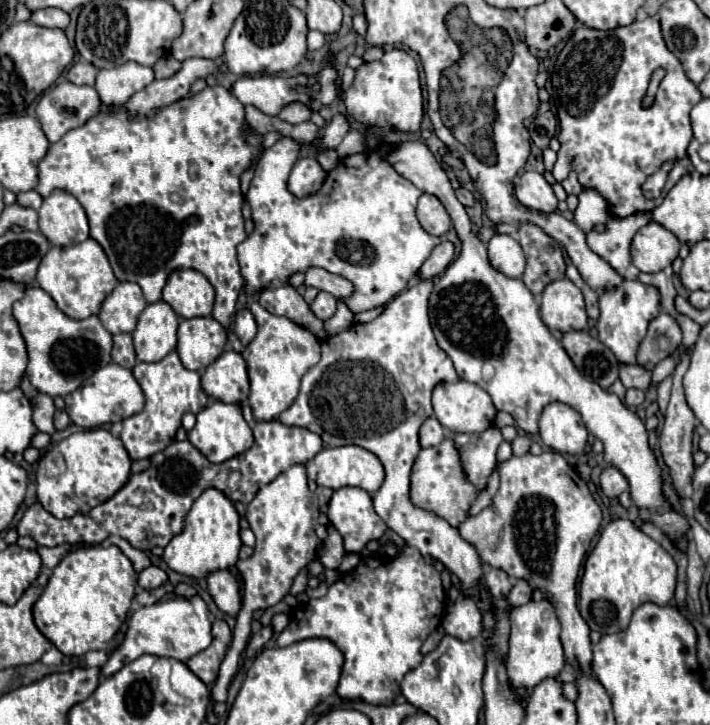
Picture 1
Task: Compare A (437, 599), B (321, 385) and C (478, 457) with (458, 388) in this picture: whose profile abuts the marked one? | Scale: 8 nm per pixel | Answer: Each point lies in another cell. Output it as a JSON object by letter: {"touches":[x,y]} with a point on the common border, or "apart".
{"A":"apart","B":{"touches":[434,388]},"C":{"touches":[472,433]}}

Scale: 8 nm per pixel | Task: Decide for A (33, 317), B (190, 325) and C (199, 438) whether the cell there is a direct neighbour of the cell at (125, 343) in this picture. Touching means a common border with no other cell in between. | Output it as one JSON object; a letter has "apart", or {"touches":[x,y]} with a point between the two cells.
{"A":{"touches":[112,348]},"B":"apart","C":"apart"}

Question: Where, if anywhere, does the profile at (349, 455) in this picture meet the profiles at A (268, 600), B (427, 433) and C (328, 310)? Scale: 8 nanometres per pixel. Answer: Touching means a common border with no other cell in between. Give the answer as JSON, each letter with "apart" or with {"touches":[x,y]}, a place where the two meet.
{"A":{"touches":[306,472]},"B":"apart","C":"apart"}

